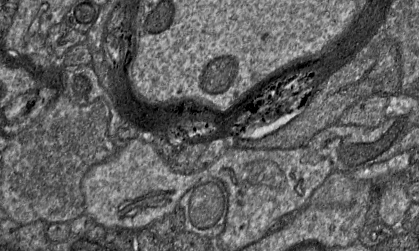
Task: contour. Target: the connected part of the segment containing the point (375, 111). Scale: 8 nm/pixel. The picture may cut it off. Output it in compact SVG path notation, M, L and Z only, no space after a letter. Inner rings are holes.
M385 94L362 97L348 107L337 122L343 125L354 124L369 128L377 127L387 118L384 114L387 103L388 95Z

